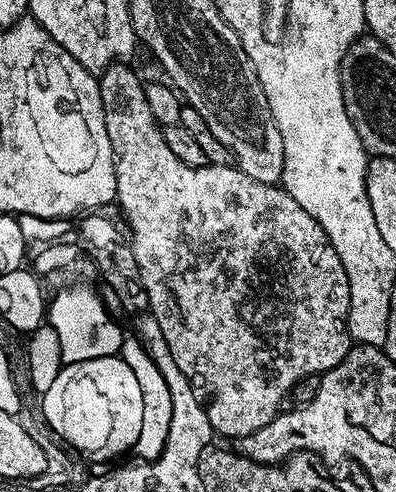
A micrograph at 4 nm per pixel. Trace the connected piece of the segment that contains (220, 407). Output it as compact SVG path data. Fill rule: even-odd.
M116 62L104 70L98 77L99 93L103 99L105 114L105 130L109 134L109 142L115 155L115 173L117 174L117 190L115 200L127 219L131 249L137 258L137 266L141 274L141 282L147 291L147 303L150 315L157 318L157 326L161 326L161 334L165 334L165 342L169 342L169 354L173 354L173 362L177 362L177 370L185 374L189 386L193 386L193 394L197 394L197 402L207 410L207 422L223 436L234 438L253 434L261 430L273 417L281 411L279 403L288 399L292 386L306 376L319 376L337 366L345 358L347 351L353 346L351 336L347 333L347 311L349 310L349 278L345 274L345 266L341 266L341 258L337 258L337 250L329 242L325 230L279 184L266 184L249 178L241 169L234 166L226 168L216 164L208 164L206 168L185 166L169 150L163 137L163 129L154 120L153 113L146 101L144 81L139 81L137 73L127 62Z

